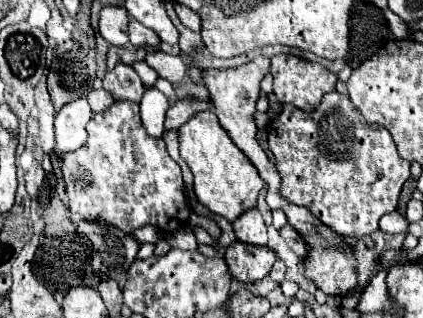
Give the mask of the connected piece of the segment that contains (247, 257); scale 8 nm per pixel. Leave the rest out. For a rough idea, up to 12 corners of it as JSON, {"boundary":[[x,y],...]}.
{"boundary":[[235,241],[225,249],[229,273],[241,283],[263,279],[277,255]]}

